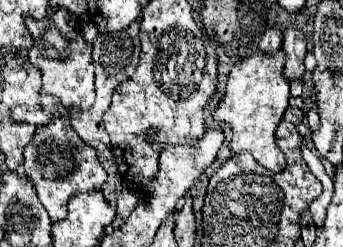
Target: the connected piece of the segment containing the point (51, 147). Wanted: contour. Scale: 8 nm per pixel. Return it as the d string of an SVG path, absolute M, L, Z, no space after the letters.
M57 117L51 123L47 123L45 127L39 127L35 131L33 143L29 143L25 149L25 161L23 161L21 169L25 175L31 175L39 201L47 209L53 223L67 217L69 197L73 197L77 193L87 193L87 191L101 191L107 181L107 173L101 167L101 163L97 161L95 151L89 149L79 139L79 135L73 131L71 123L63 117Z

